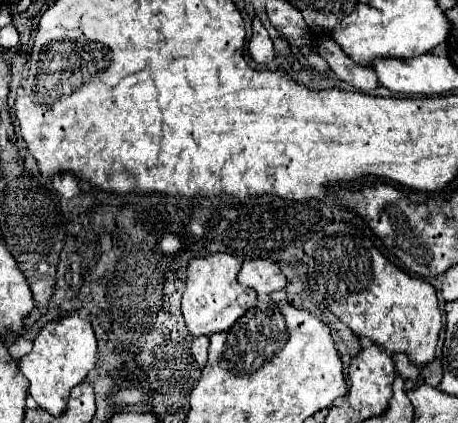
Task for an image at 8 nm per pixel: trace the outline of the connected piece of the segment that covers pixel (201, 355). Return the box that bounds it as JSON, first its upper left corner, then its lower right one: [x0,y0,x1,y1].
[193,337,209,369]

